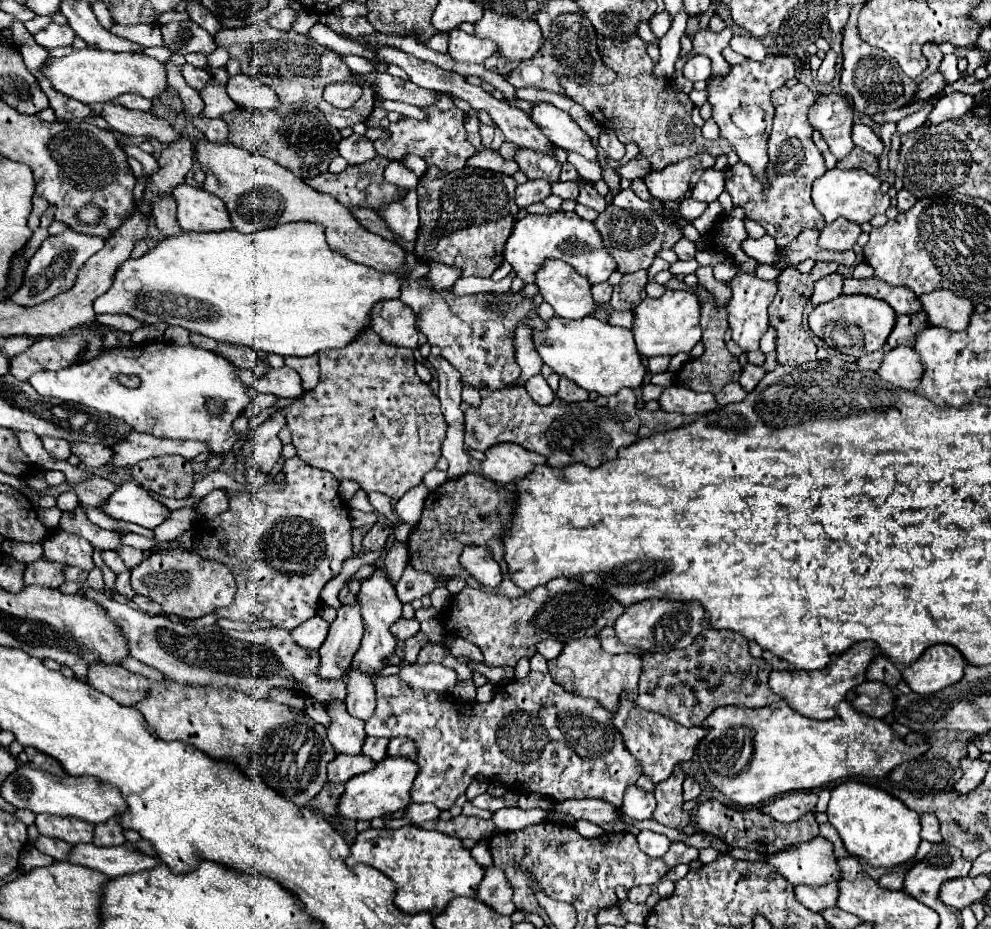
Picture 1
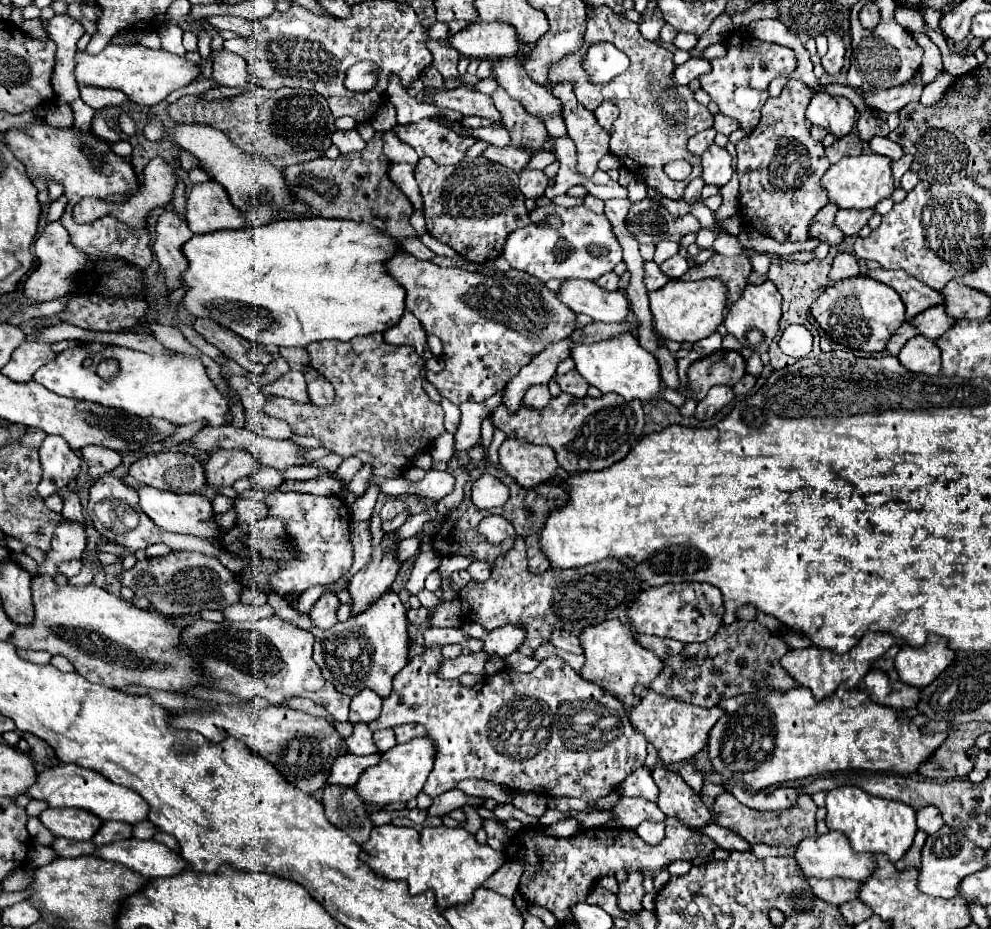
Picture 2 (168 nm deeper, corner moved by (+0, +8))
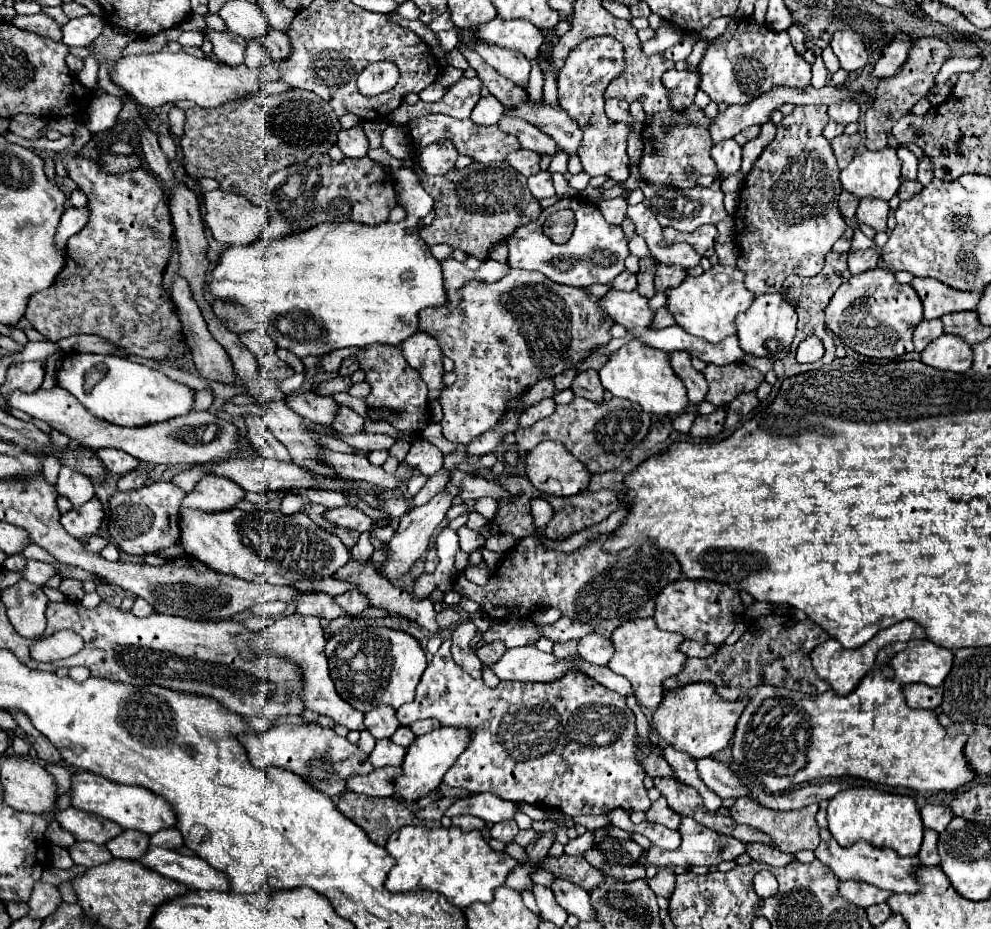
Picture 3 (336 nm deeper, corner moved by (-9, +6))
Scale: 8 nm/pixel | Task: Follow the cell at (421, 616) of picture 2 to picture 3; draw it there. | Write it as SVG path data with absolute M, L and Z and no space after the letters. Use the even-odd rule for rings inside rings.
M445 607L439 615L437 615L437 623L441 629L449 629L453 625L457 625L461 621L461 613L453 607Z

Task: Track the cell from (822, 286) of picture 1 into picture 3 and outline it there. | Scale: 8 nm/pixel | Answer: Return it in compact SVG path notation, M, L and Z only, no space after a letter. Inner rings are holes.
M859 249L849 253L849 269L851 273L863 273L875 269L879 263L879 253L875 249Z

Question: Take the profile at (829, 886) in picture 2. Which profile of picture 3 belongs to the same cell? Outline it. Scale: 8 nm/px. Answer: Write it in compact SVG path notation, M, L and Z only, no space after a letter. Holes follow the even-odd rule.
M841 881L841 895L859 905L859 907L869 907L877 903L885 903L889 899L889 891L883 891L875 885L869 883L859 883L859 881Z

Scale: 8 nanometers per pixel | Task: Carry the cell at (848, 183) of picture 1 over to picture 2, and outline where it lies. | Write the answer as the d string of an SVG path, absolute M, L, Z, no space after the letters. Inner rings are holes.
M858 155L858 157L844 157L838 163L830 165L830 169L824 173L822 187L828 193L828 203L834 203L840 209L874 209L874 205L882 199L888 199L894 191L892 181L892 169L890 161L884 155Z

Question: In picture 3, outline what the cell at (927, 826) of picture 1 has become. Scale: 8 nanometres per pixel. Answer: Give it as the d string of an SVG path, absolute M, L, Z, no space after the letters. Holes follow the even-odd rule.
M925 805L921 809L921 817L923 817L923 823L927 829L941 833L953 819L953 811L947 805Z

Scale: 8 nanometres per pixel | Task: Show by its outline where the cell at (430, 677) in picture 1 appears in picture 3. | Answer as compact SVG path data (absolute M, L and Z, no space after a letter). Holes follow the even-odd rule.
M537 647L507 649L503 657L495 665L491 665L491 669L499 679L541 683L551 683L565 677L571 671L581 671L571 657L557 659L555 655L547 655Z

